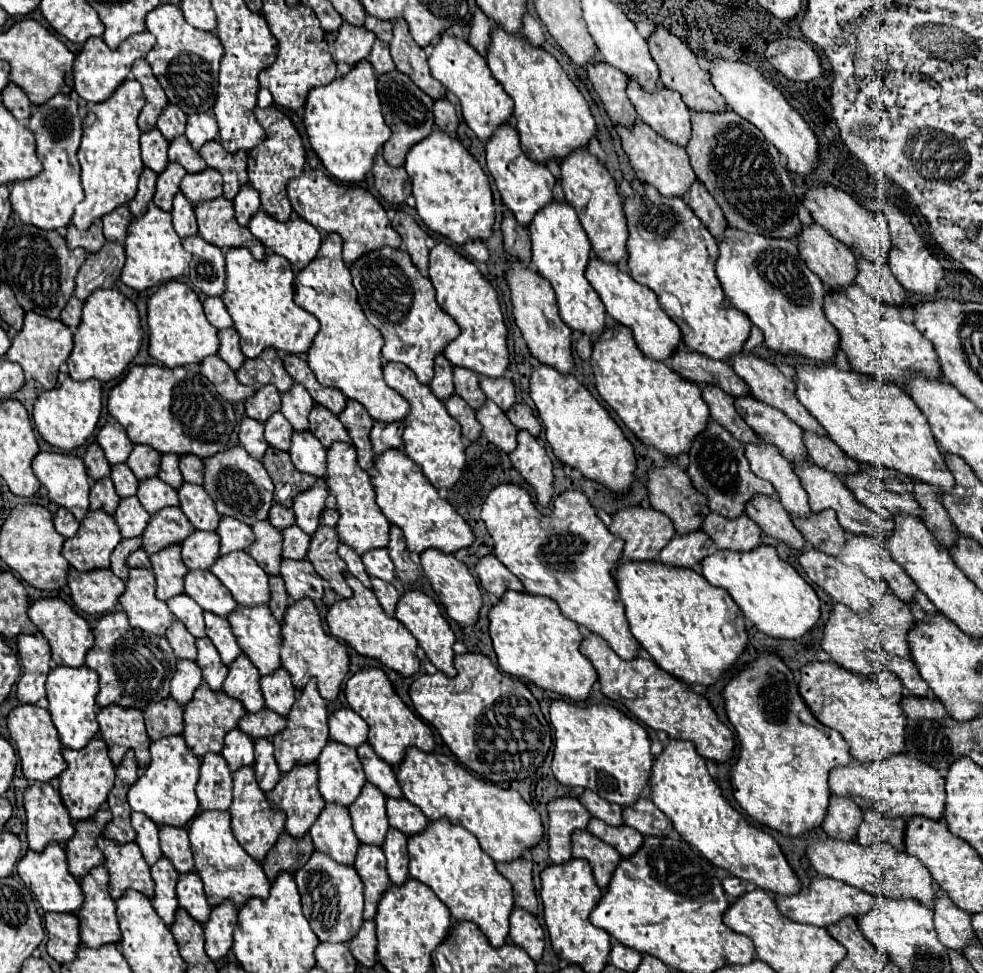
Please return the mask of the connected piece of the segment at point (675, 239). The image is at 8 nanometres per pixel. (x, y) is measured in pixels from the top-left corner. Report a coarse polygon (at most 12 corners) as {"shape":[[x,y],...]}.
{"shape":[[633,184],[631,276],[683,344],[741,352],[751,322],[725,306],[717,242],[683,198]]}

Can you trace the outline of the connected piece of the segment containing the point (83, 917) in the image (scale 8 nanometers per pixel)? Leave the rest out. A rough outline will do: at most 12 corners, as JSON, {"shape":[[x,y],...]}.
{"shape":[[95,866],[81,878],[83,946],[119,942],[115,900],[107,870]]}

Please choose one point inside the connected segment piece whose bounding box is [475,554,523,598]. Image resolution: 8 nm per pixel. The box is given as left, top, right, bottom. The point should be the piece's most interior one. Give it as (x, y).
(495, 578)

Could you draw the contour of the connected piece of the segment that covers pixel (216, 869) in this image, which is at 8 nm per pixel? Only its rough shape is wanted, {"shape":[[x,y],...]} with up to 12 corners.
{"shape":[[227,810],[189,824],[209,906],[269,896],[265,870],[235,840]]}

